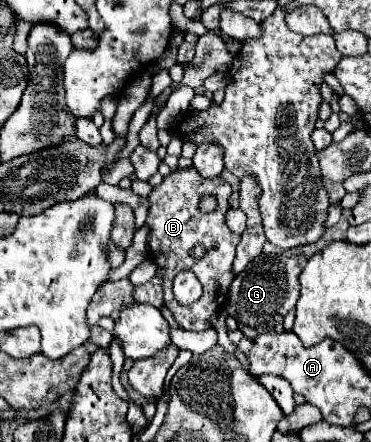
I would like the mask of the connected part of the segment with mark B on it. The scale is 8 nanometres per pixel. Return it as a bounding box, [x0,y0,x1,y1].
[145,167,239,331]

